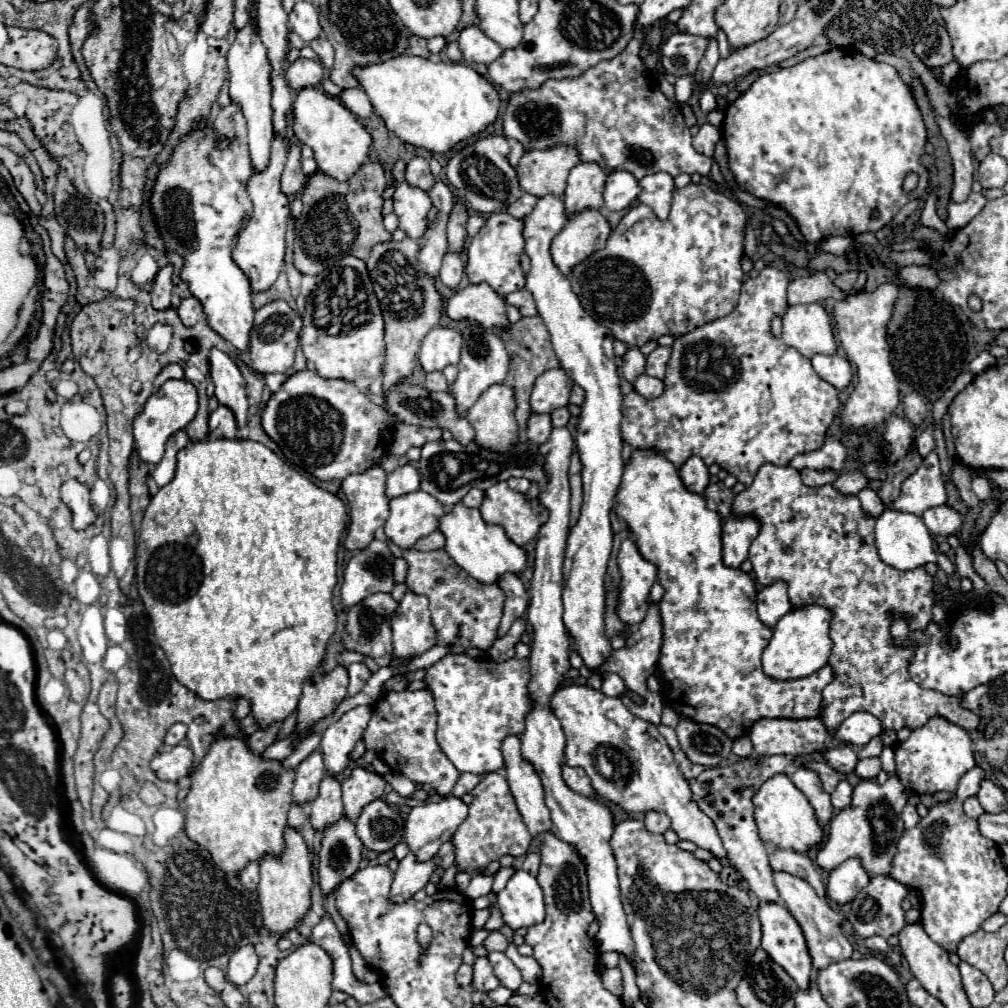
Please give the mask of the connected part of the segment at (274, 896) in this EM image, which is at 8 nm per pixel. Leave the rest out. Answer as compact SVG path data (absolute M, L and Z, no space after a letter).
M287 826L285 828L285 850L281 856L265 854L259 860L259 904L263 912L265 926L275 934L285 934L287 930L295 928L299 920L311 906L311 886L313 886L313 870L311 870L311 854L299 830Z

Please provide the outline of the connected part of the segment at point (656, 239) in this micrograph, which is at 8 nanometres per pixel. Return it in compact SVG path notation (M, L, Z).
M705 184L677 188L667 220L657 220L653 210L645 204L633 206L611 232L607 246L573 268L569 274L571 288L585 312L629 346L641 348L665 334L683 336L701 324L727 316L737 306L743 284L741 258L745 248L745 226L747 214L737 200L719 194Z

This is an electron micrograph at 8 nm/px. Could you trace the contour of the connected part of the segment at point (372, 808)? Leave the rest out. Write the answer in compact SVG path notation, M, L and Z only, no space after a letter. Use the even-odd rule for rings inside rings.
M377 798L361 810L361 816L355 820L355 828L365 848L385 852L403 840L405 816L399 808Z

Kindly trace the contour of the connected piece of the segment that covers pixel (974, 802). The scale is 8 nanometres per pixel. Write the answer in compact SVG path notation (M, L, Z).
M971 796L971 798L967 798L965 802L963 802L963 810L965 810L965 814L969 816L969 818L979 818L985 810L981 808L981 804L979 804L979 800L977 800L977 796Z

